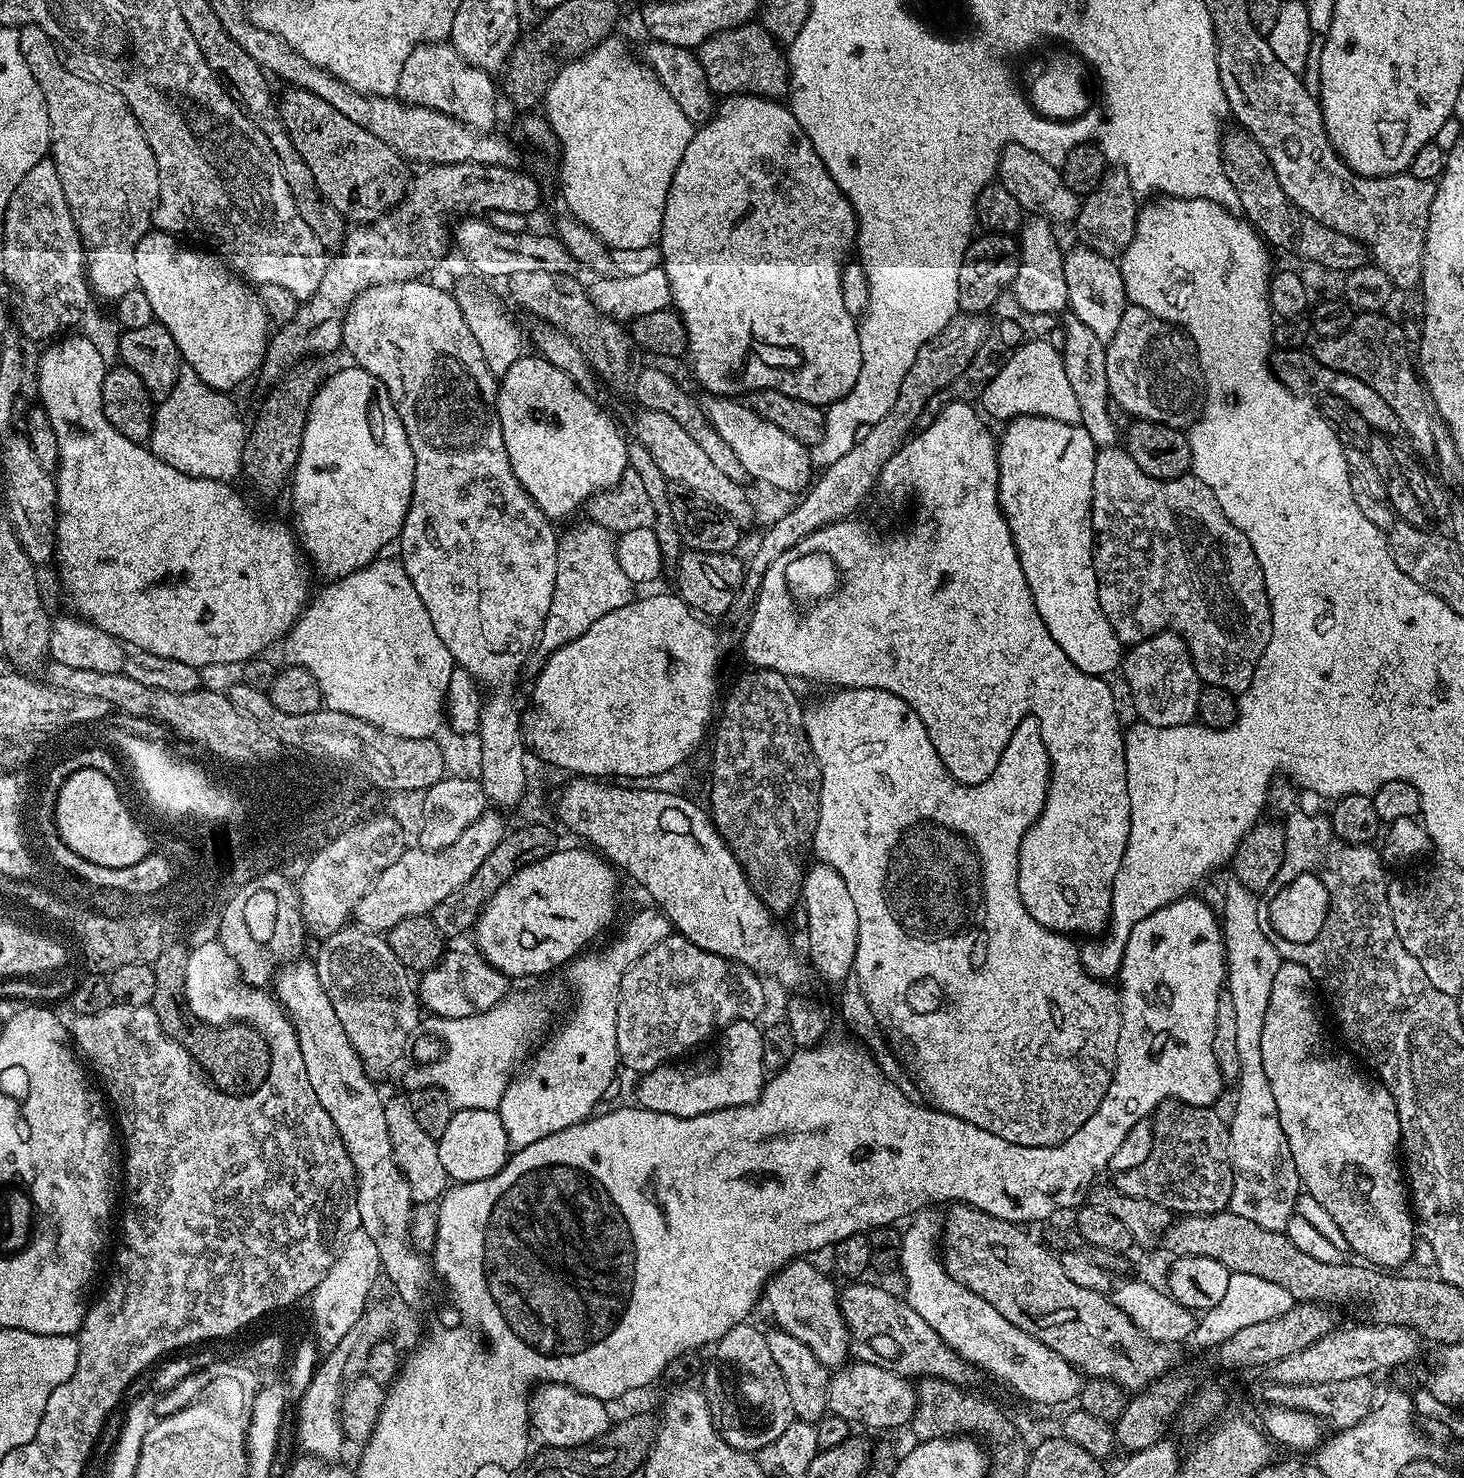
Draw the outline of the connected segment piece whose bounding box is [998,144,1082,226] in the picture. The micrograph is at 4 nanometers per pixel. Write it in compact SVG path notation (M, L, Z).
M1009 144L1000 156L998 169L998 183L1014 198L1018 198L1021 208L1025 213L1033 216L1043 216L1045 220L1052 221L1053 225L1071 225L1080 212L1081 197L1066 186L1061 169L1056 168L1046 158L1034 154L1034 150L1026 150L1021 144Z

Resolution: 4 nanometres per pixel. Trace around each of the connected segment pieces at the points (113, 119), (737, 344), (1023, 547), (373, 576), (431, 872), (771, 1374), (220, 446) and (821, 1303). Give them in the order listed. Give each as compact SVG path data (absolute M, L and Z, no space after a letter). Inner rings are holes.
M26 24L19 29L19 33L22 58L26 58L26 66L30 66L30 74L34 74L34 78L38 82L38 86L42 86L42 94L46 98L48 117L52 127L50 159L56 164L58 178L62 178L62 190L66 194L68 209L72 211L72 221L76 224L76 231L80 234L80 243L84 246L88 283L95 295L97 292L102 299L114 302L118 298L122 298L122 294L126 294L138 287L138 274L134 270L134 250L138 246L140 239L150 230L156 199L160 197L160 171L156 165L152 147L148 145L148 140L144 136L143 130L140 129L140 123L134 118L134 114L128 108L128 103L119 94L112 91L111 88L94 80L83 80L83 78L76 76L70 69L66 68L63 59L58 55L56 45L52 43L52 39L46 34L46 30L42 30L36 24Z
M733 94L721 99L712 119L693 131L690 146L686 146L686 154L682 154L682 162L678 162L678 170L674 170L674 178L670 182L658 247L666 278L670 278L672 303L688 331L686 356L692 359L692 372L697 382L705 388L705 393L740 398L743 392L755 394L765 388L776 388L787 396L827 406L854 390L858 370L862 370L858 320L842 302L842 276L846 265L844 255L855 249L858 225L850 202L842 190L838 190L834 178L830 178L806 130L798 126L798 118L794 118L791 107L780 103L784 102L767 96Z
M1071 424L1068 428L1007 428L1005 427L998 436L998 498L1000 499L1000 509L1004 511L1004 517L1008 523L1008 529L1012 535L1012 541L1016 547L1016 552L1020 555L1022 562L1022 574L1026 574L1026 582L1030 586L1030 594L1034 598L1034 606L1038 606L1038 614L1042 622L1046 622L1046 630L1050 630L1050 638L1062 646L1062 654L1091 676L1101 678L1111 677L1111 672L1121 667L1122 645L1118 634L1114 634L1114 626L1102 614L1102 606L1098 598L1098 582L1096 581L1096 571L1092 561L1092 549L1094 541L1092 539L1092 487L1094 486L1094 462L1098 451L1094 438L1086 434L1086 430L1079 424Z
M377 558L354 574L331 581L327 586L324 586L328 588L322 589L317 596L315 593L314 599L300 613L300 617L296 619L287 636L283 637L285 661L289 665L296 665L310 672L317 682L318 690L321 691L323 707L342 714L350 714L362 722L373 724L381 732L389 732L392 736L401 736L411 740L427 740L432 738L435 731L445 723L448 687L450 686L450 674L454 667L454 661L450 650L446 650L442 638L438 638L438 630L434 630L434 622L430 622L430 614L426 614L426 606L422 606L422 598L418 598L418 590L414 590L414 582L410 582L404 565L396 558L384 559Z
M485 810L452 845L432 851L419 846L405 850L402 858L386 869L359 900L353 912L355 921L365 931L384 934L408 917L429 915L443 898L450 898L462 882L470 882L470 874L482 866L486 854L490 854L490 850L494 850L505 836L504 820L499 816L501 813L492 811L496 810Z
M752 1322L736 1324L721 1340L715 1341L717 1360L702 1372L702 1391L714 1426L727 1444L740 1452L759 1452L762 1446L783 1434L796 1419L786 1378L778 1370L778 1362L770 1355L768 1337Z
M190 370L181 371L170 394L155 405L150 437L152 453L162 462L166 462L166 466L174 466L187 476L203 480L235 481L235 476L241 475L240 459L244 449L246 424L240 421L240 412L236 409L235 402L228 396L231 395L206 386L206 382L202 382L202 378L198 378L198 374L194 374Z
M793 1262L774 1273L772 1279L764 1285L762 1296L765 1301L768 1299L769 1306L776 1311L776 1320L780 1323L777 1324L779 1331L794 1334L794 1338L798 1338L798 1342L803 1342L804 1345L810 1346L810 1350L814 1350L814 1358L818 1358L818 1362L822 1362L829 1370L836 1370L850 1356L848 1323L844 1321L844 1316L840 1312L838 1288L837 1285L832 1285L814 1265L804 1263L808 1262Z

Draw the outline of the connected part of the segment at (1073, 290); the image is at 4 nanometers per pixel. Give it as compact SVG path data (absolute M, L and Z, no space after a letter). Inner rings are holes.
M1077 246L1073 252L1065 251L1064 277L1068 308L1074 319L1082 322L1082 326L1091 330L1100 341L1112 340L1114 330L1118 330L1118 322L1122 322L1122 314L1128 304L1119 263L1113 257L1098 254L1092 248Z

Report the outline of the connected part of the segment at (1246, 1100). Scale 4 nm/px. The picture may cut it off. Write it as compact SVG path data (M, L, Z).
M1235 880L1229 882L1224 888L1222 931L1226 990L1235 1005L1240 1071L1234 1088L1236 1113L1232 1120L1230 1116L1228 1124L1232 1151L1232 1193L1228 1208L1266 1230L1284 1232L1295 1213L1295 1202L1302 1193L1302 1185L1290 1154L1290 1142L1286 1142L1282 1122L1278 1122L1278 1106L1270 1091L1270 1078L1266 1078L1266 1066L1262 1066L1262 1025L1266 1022L1266 1005L1270 1002L1270 990L1274 987L1274 977L1282 958L1278 950L1274 950L1274 942L1262 934L1257 893Z

